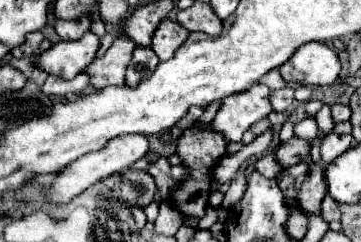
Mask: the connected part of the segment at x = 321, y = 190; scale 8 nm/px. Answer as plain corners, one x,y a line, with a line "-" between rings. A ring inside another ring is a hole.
310,161
310,171
298,191
298,207
306,215
320,215
320,203
326,197
328,187
324,179
324,169

